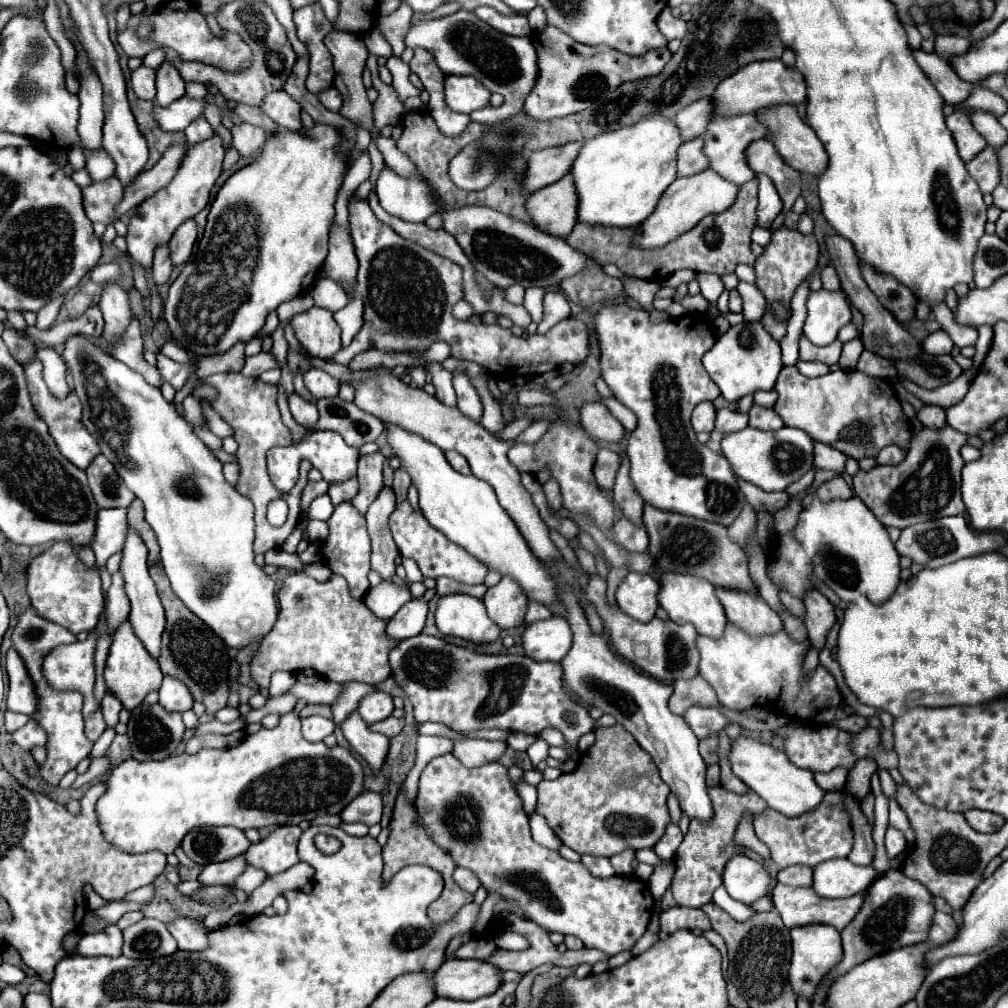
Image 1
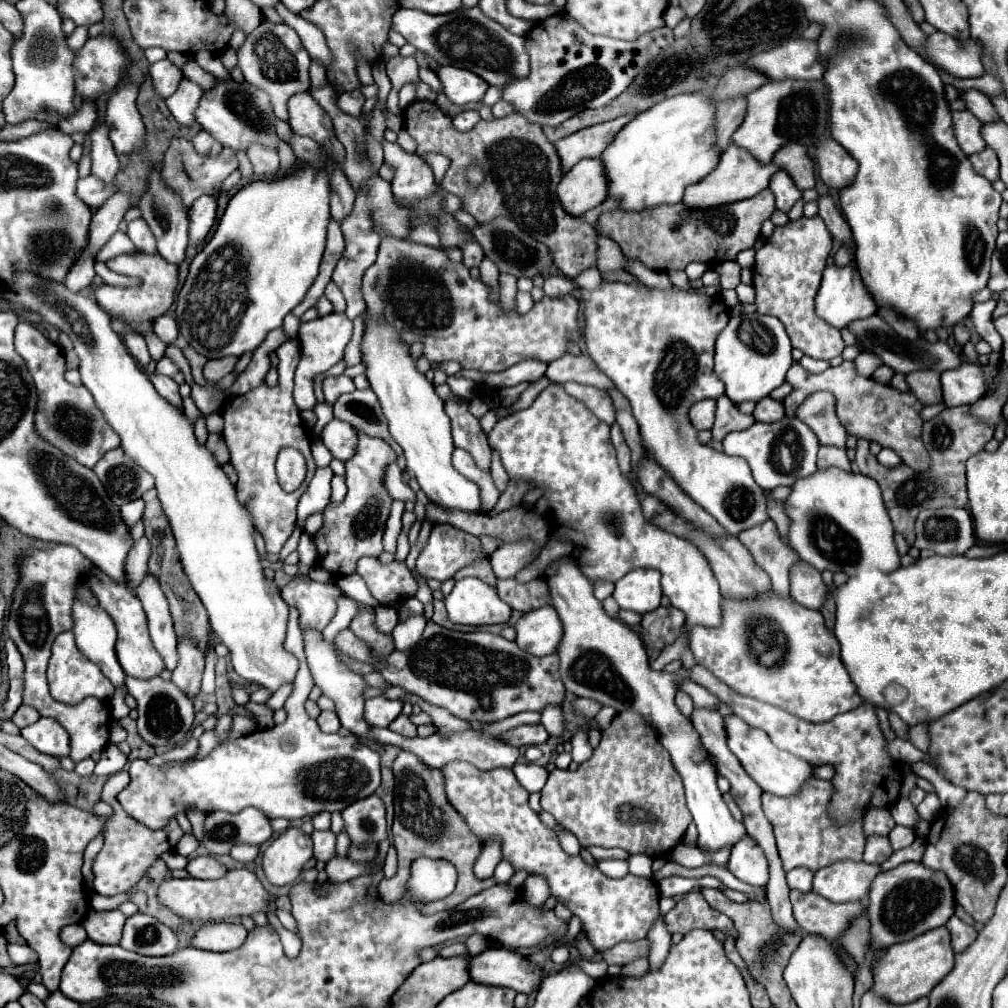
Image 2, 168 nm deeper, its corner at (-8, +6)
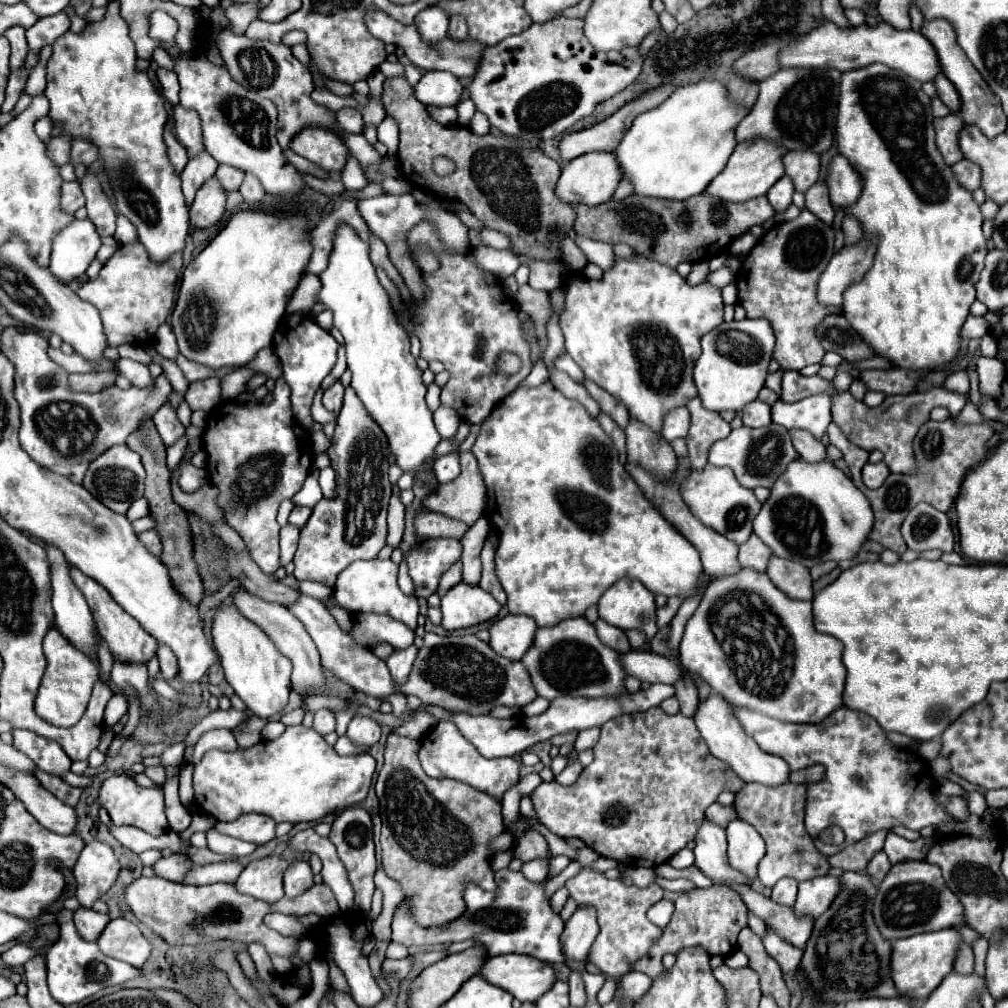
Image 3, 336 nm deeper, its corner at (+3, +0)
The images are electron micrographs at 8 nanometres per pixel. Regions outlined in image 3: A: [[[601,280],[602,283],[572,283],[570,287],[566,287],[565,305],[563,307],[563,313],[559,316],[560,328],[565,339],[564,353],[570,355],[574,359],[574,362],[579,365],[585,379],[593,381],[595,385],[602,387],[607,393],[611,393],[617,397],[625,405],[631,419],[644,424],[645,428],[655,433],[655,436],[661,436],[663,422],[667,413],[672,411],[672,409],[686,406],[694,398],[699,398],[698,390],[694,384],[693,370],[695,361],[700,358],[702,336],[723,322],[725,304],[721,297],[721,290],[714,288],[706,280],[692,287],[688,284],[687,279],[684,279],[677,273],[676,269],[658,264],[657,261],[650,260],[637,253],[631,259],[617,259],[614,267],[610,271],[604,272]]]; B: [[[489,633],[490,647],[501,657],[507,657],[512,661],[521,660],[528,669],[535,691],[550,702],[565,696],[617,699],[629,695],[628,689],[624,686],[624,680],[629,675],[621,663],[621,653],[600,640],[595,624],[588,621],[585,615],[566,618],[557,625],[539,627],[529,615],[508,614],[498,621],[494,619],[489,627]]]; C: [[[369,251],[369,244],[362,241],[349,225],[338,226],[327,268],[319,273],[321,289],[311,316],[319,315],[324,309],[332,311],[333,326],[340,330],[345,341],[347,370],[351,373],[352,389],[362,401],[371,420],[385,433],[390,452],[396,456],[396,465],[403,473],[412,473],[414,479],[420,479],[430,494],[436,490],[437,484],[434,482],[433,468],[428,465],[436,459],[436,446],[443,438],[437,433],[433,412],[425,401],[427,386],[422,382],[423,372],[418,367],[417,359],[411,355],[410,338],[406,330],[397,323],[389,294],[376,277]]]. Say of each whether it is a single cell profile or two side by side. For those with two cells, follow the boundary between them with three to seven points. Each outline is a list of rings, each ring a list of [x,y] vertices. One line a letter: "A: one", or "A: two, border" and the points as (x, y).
A: one
B: two, border (539, 627), (535, 631), (532, 643), (521, 659)
C: one

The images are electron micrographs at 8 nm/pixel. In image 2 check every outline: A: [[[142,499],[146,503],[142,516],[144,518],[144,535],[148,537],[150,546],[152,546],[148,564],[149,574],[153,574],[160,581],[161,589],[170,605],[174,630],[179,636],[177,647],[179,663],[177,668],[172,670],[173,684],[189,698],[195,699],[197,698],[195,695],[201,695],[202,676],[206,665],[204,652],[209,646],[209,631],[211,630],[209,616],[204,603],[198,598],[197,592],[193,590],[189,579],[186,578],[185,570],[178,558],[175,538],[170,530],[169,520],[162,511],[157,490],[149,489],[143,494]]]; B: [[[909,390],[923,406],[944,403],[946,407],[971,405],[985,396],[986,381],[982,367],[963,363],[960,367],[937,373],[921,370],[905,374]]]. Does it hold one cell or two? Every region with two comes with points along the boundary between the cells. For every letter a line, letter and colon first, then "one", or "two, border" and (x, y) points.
A: two, border (179, 637), (181, 635), (188, 636), (204, 651)
B: two, border (940, 374), (939, 382), (944, 402)

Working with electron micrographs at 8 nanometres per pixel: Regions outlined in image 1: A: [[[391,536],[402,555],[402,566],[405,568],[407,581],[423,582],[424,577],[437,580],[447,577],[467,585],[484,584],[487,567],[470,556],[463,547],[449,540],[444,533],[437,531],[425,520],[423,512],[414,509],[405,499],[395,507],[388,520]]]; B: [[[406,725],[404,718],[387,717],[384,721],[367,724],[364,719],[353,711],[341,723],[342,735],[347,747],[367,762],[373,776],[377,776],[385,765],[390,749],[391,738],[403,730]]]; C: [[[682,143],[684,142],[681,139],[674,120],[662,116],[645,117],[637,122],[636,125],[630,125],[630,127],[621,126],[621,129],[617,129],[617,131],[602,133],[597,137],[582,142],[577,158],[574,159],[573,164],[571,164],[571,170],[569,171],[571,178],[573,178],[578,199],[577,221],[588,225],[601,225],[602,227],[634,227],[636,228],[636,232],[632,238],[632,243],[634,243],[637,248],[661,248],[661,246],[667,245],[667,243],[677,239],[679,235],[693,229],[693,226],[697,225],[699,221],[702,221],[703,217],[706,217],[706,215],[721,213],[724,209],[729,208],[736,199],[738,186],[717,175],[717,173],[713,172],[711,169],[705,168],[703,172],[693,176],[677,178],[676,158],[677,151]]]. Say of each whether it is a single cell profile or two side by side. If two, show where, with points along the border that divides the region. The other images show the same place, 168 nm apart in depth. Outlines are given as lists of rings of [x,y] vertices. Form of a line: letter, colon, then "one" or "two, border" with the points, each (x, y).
A: two, border (402, 557), (408, 556), (418, 566), (424, 576)
B: two, border (368, 724), (367, 726), (370, 729), (381, 732), (390, 738)
C: two, border (677, 178), (660, 195), (654, 209), (635, 227)

